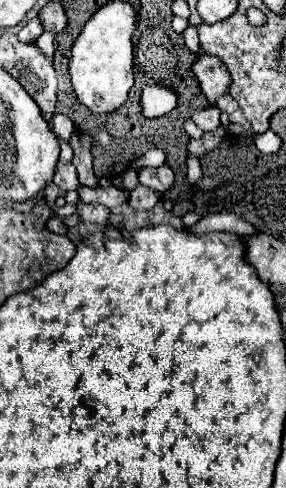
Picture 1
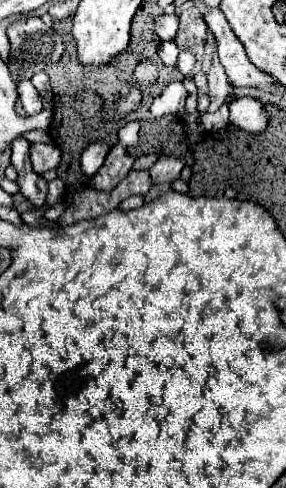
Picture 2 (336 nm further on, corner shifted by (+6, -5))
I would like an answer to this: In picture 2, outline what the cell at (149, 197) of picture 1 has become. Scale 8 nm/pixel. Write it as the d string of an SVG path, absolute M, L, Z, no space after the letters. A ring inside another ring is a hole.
M159 156L157 162L153 164L153 168L149 170L151 172L151 178L153 178L153 184L177 180L183 166L185 166L183 160L175 158L175 156Z

